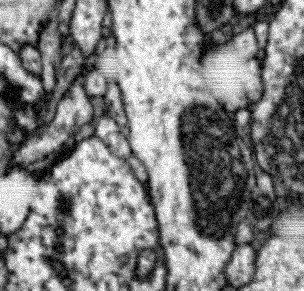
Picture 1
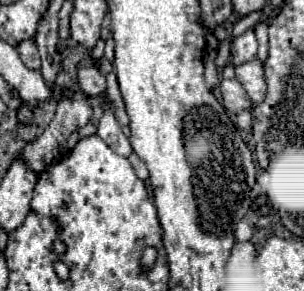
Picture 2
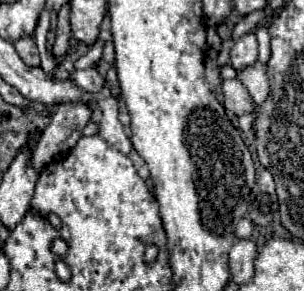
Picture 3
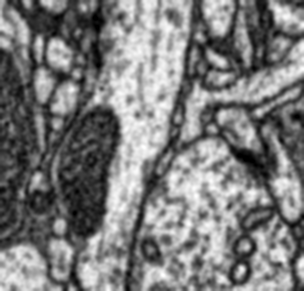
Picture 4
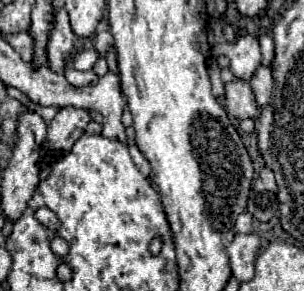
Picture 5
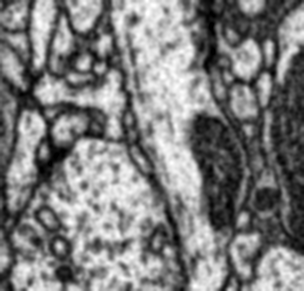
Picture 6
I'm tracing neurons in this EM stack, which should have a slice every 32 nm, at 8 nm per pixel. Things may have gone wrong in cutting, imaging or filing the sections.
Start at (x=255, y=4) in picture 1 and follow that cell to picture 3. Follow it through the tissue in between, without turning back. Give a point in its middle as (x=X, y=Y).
(x=247, y=0)

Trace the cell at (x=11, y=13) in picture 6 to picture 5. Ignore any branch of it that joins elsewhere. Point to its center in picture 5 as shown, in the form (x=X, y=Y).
(x=15, y=18)

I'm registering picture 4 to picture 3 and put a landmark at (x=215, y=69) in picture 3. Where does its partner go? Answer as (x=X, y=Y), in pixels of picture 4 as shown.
(x=88, y=69)

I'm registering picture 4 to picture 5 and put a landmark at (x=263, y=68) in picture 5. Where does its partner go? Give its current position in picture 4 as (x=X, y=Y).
(x=40, y=68)

